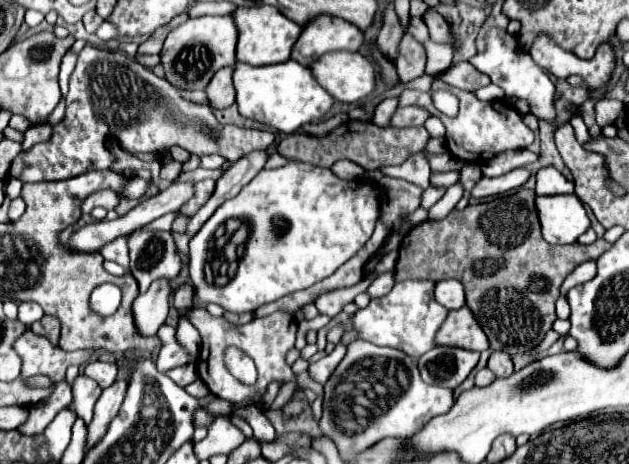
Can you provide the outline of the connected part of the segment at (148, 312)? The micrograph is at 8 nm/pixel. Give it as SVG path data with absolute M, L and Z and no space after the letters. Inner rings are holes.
M159 280L149 286L145 294L139 294L133 302L135 328L143 336L155 336L169 312L169 282Z

